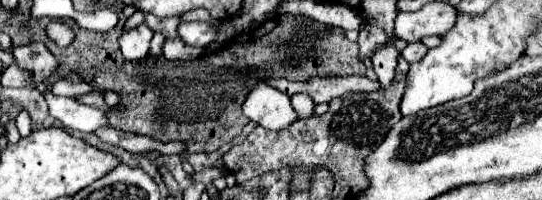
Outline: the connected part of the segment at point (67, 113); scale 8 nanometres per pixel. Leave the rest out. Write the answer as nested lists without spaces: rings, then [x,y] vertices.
[[[45,82],[36,86],[47,102],[49,113],[66,128],[91,133],[100,127],[110,126],[106,114],[101,110],[81,104],[74,98],[55,96],[52,93],[53,85],[49,86]]]

